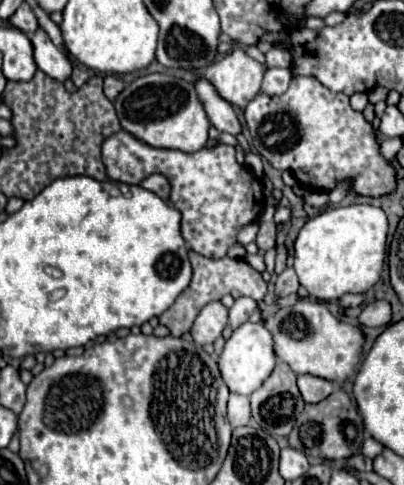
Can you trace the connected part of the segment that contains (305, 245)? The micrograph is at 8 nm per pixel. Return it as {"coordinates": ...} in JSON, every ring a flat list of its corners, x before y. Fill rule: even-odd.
{"coordinates":[[374,205,336,207,308,219,294,241,294,271,300,285,318,301,336,301,344,293,368,291,382,273,386,235,386,213]]}

